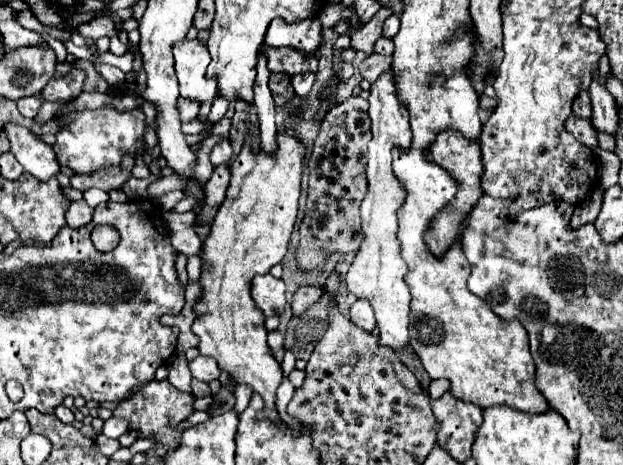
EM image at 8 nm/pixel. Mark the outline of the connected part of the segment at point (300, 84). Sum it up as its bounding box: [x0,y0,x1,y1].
[291,72,317,98]

